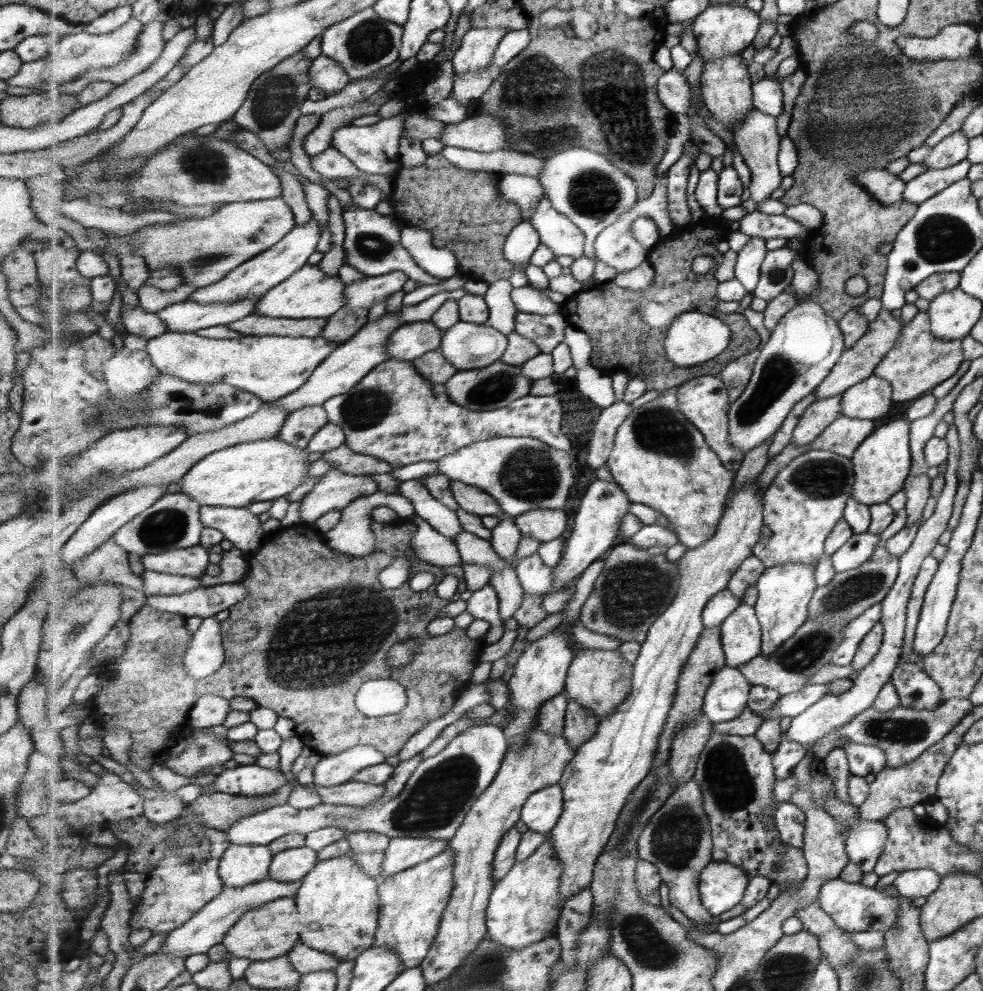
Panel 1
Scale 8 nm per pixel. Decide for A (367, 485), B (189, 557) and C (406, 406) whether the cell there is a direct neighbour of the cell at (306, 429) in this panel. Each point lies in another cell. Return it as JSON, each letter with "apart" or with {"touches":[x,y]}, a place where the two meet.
{"A":"apart","B":"apart","C":{"touches":[327,413]}}

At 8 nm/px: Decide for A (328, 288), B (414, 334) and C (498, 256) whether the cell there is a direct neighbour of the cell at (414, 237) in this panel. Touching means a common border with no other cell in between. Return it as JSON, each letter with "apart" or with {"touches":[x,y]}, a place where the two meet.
{"A":"apart","B":"apart","C":{"touches":[436,246]}}

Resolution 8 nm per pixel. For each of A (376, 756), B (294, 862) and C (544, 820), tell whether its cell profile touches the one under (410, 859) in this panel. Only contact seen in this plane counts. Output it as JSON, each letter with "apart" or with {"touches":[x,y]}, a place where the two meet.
{"A":"apart","B":"apart","C":"apart"}

